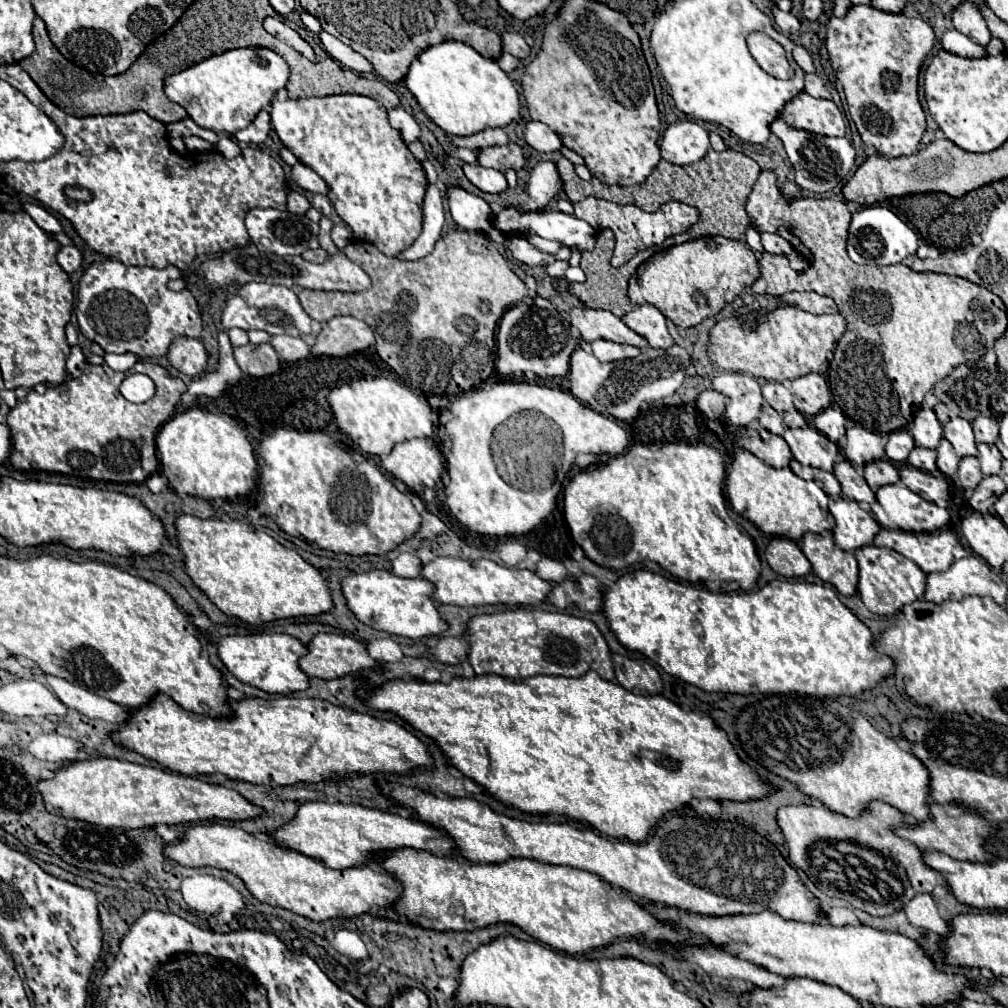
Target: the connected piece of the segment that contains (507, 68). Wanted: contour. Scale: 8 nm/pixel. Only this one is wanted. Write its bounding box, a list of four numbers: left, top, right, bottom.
[496,52,520,72]

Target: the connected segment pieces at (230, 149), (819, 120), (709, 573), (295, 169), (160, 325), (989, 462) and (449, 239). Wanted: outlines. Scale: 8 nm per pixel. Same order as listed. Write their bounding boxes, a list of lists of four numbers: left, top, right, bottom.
[[218,134,240,158],[782,92,846,136],[564,444,760,592],[290,164,328,194],[76,260,202,358],[978,444,1002,476],[298,230,528,394]]

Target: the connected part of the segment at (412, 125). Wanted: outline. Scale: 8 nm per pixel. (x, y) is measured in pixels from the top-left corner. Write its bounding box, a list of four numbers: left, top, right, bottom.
[388,108,420,144]

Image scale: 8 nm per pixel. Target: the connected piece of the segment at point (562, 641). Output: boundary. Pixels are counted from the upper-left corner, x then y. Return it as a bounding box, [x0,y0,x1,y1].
[468,608,614,680]

